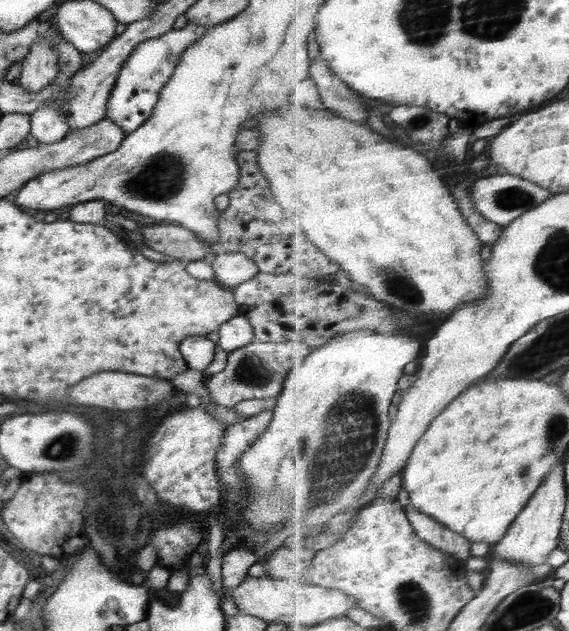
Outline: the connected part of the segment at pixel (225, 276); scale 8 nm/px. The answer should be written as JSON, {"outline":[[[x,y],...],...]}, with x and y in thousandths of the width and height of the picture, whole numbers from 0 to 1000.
{"outline":[[[383,396],[367,414],[378,434],[376,444],[401,458],[441,444],[455,433],[452,418],[425,401]]]}

